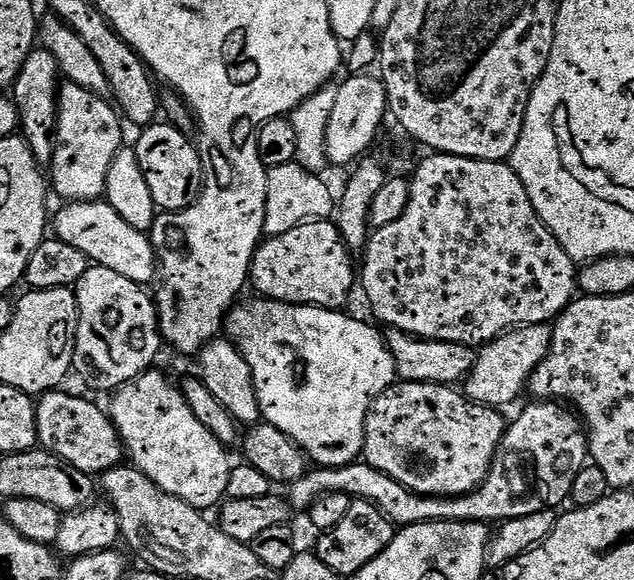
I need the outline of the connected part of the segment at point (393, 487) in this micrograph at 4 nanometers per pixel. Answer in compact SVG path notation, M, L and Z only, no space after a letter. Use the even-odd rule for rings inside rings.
M539 400L534 403L536 406L527 406L519 414L519 419L515 423L508 425L506 427L503 442L499 445L499 451L495 453L495 459L491 465L491 470L487 473L487 478L481 485L479 485L478 490L474 490L472 494L462 494L459 498L431 498L427 494L418 494L413 492L409 488L405 488L397 480L393 480L389 476L385 476L385 472L381 472L377 468L373 468L367 463L366 460L356 460L350 462L348 466L324 466L322 468L313 468L308 471L308 474L304 476L301 480L290 483L289 490L289 501L291 504L292 511L303 512L310 511L310 508L314 502L321 500L321 496L326 494L332 494L333 492L341 492L342 494L350 494L352 499L362 500L365 502L371 502L376 506L377 509L382 512L387 519L392 522L396 527L402 528L405 526L412 526L413 524L421 524L422 522L486 522L488 524L502 524L510 520L510 518L516 518L517 516L533 516L533 512L541 512L542 510L550 510L552 508L562 507L562 502L565 503L571 497L571 489L573 488L573 480L577 480L577 472L581 472L584 466L588 465L589 462L589 443L587 441L587 431L585 429L584 423L580 421L578 417L575 418L570 414L568 407L566 405L560 404L555 400Z

